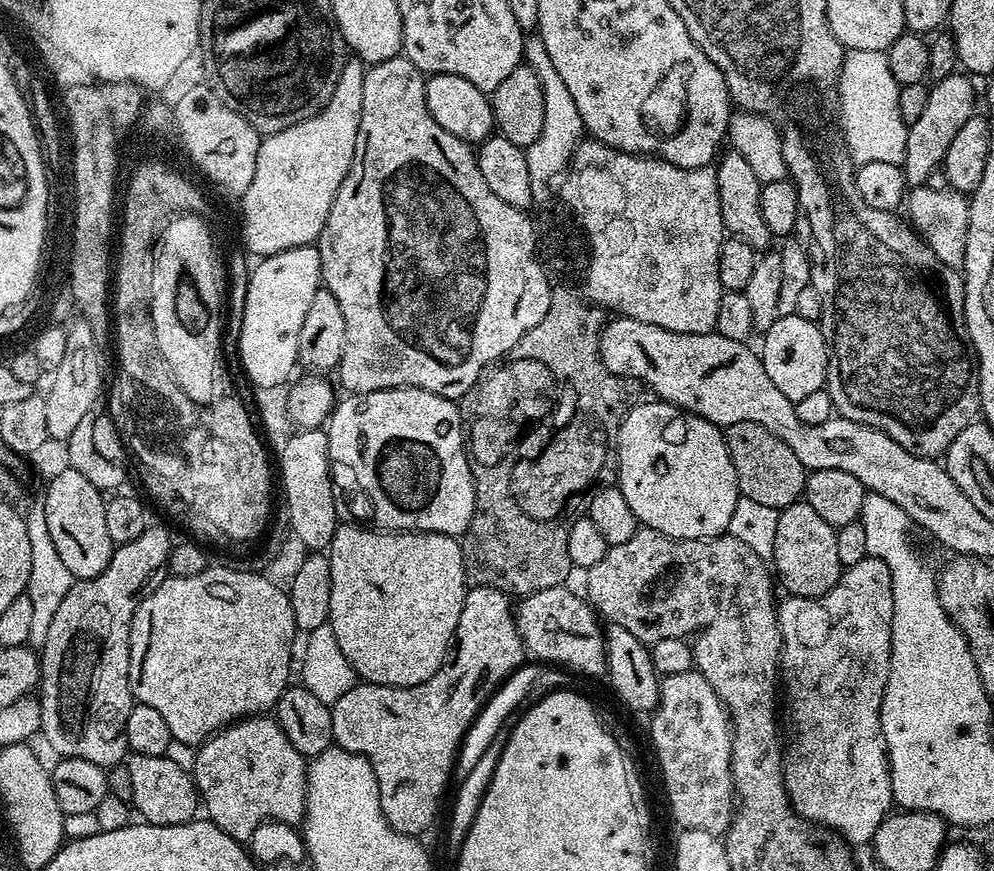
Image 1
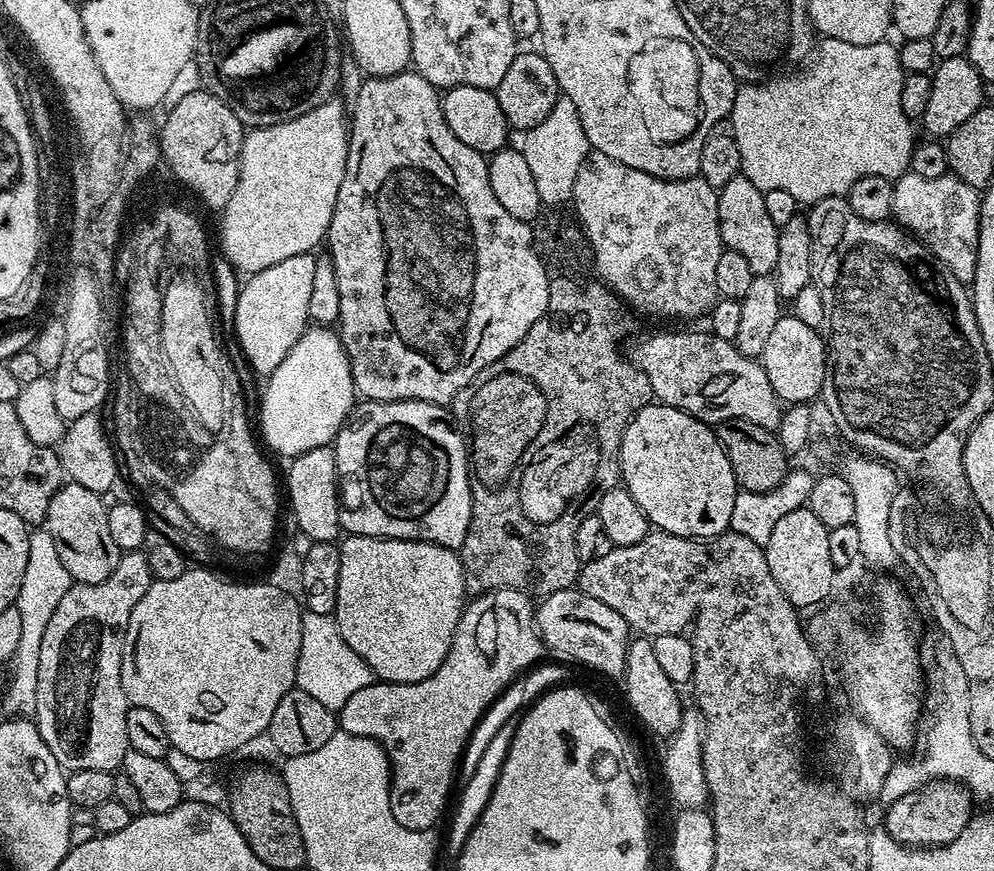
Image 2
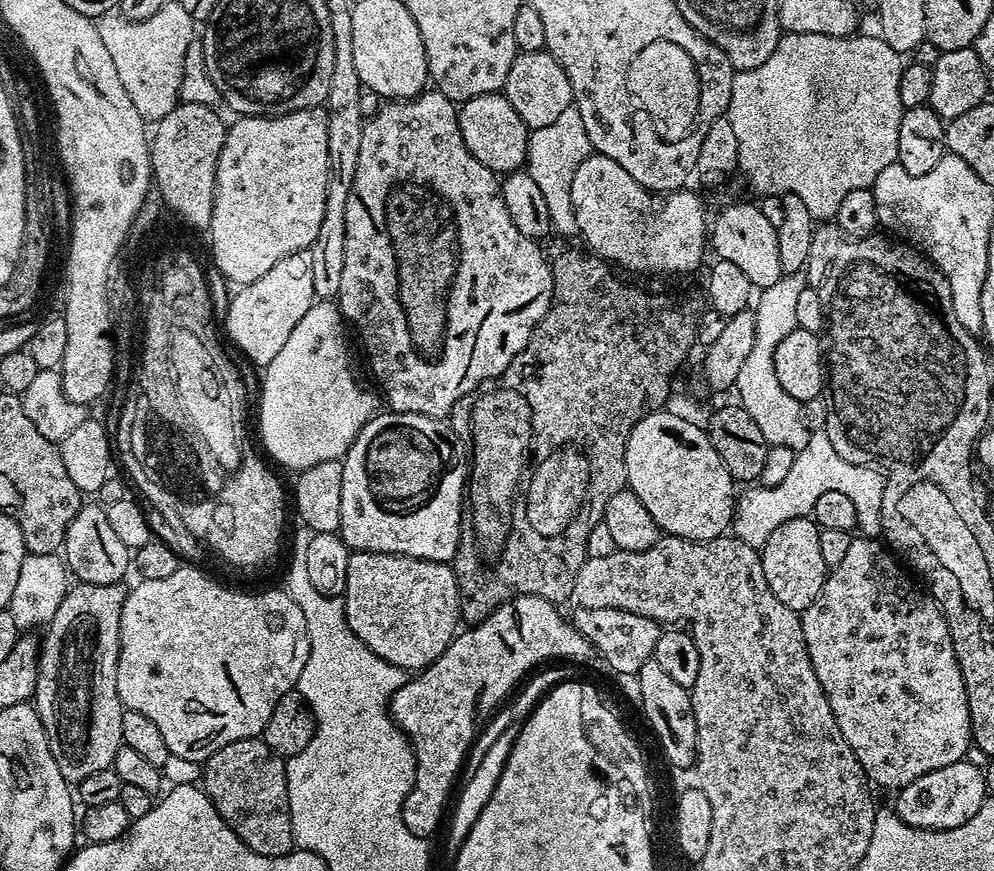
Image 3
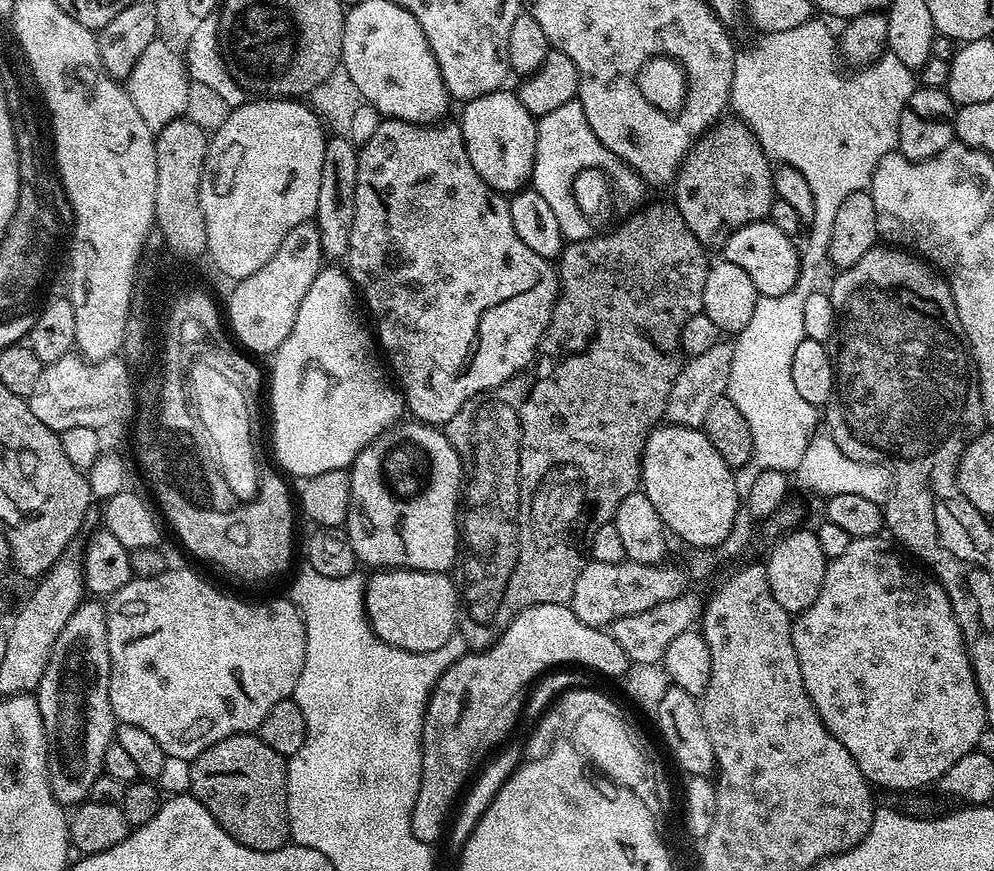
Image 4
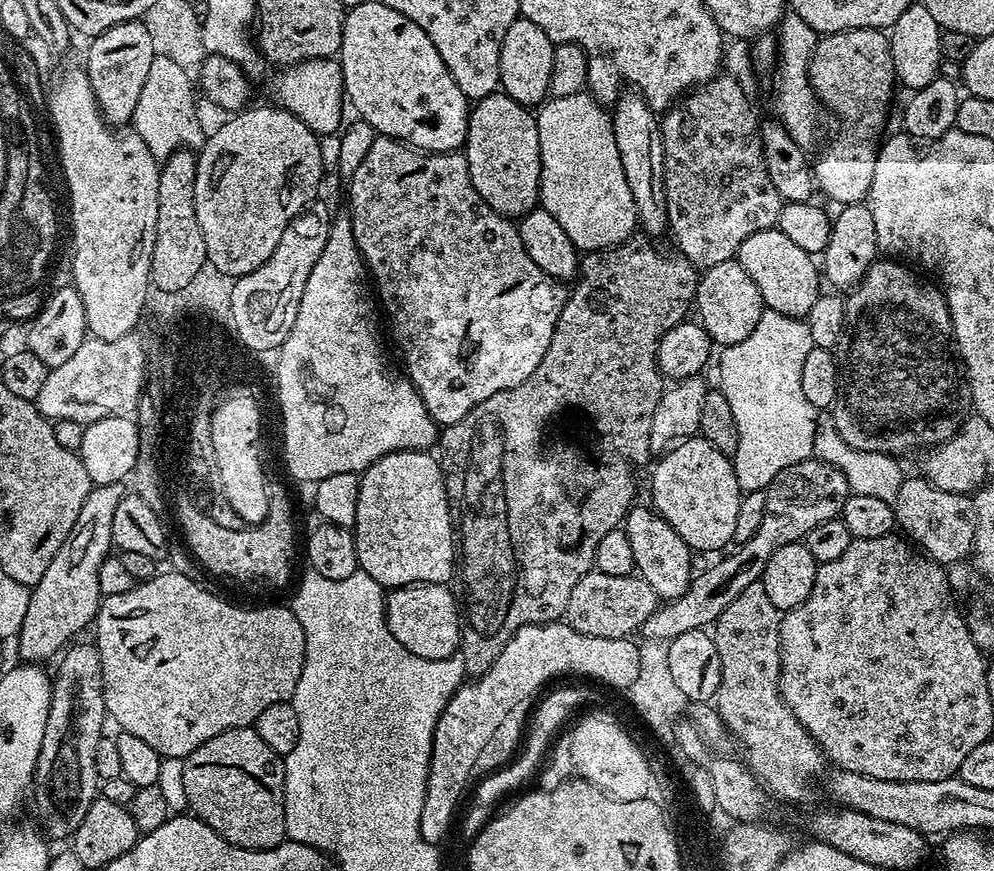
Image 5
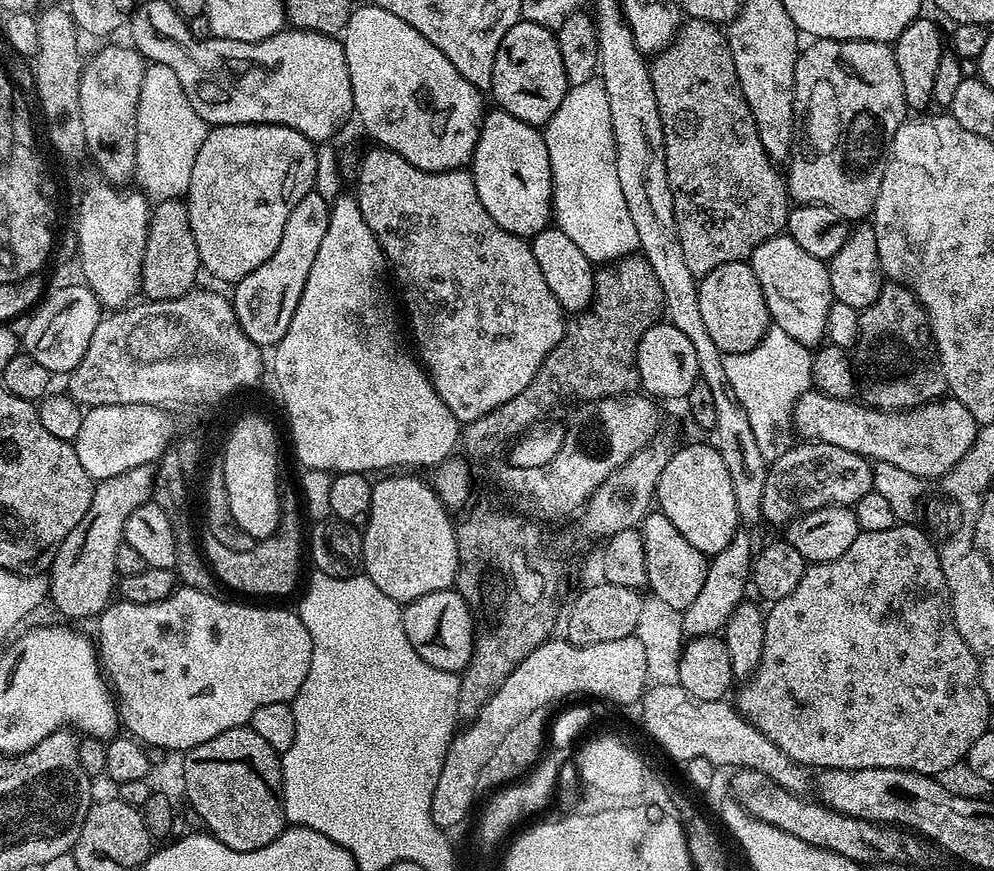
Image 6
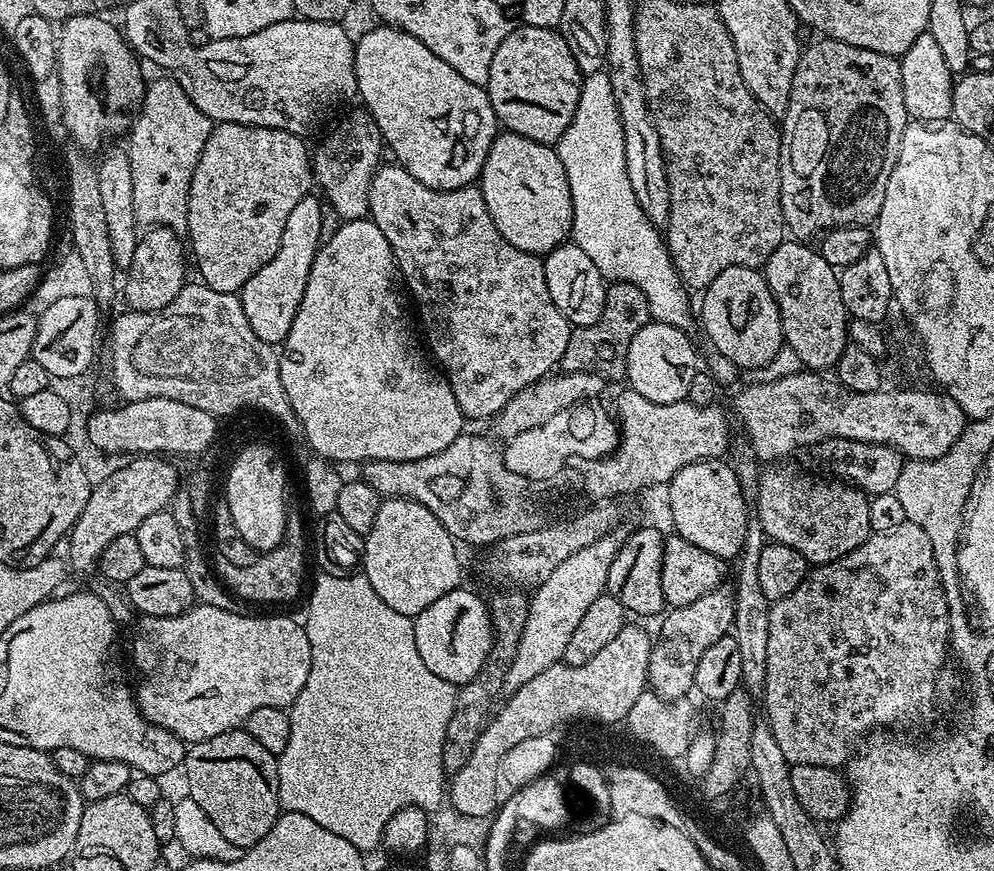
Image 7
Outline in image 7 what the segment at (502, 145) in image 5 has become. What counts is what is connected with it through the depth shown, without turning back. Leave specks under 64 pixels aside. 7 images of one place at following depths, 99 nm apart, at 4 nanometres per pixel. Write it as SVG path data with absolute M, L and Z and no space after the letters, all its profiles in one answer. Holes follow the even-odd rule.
M501 131L490 146L490 154L486 154L478 187L482 198L486 198L486 210L490 210L494 226L498 226L498 234L502 234L510 246L543 257L571 237L570 182L566 182L566 170L562 170L553 145Z

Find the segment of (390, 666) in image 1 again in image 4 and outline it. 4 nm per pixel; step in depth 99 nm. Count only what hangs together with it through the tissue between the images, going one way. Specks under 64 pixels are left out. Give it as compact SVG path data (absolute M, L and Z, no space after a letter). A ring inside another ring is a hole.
M409 568L376 570L366 580L364 609L376 636L388 644L407 652L433 652L438 650L458 628L458 588L452 585L452 576L442 572L419 572Z

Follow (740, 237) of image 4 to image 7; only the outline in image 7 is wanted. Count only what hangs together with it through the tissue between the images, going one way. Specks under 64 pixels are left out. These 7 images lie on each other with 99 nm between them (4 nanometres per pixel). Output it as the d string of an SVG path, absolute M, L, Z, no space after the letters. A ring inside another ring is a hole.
M796 238L785 239L778 250L770 254L762 271L778 302L785 345L794 350L805 369L823 373L835 369L842 350L850 343L850 317L842 302L837 269L832 268L815 247L807 248L804 244L807 243Z

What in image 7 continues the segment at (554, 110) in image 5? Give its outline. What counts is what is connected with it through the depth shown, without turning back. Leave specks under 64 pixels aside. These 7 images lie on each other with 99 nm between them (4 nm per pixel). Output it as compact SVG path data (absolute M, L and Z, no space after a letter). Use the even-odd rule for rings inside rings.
M607 71L589 72L581 79L578 108L574 110L574 118L570 118L570 126L562 134L555 145L558 158L562 162L562 170L566 170L566 182L570 182L570 198L572 199L572 235L571 239L582 246L590 262L598 266L598 270L608 282L630 282L646 294L648 315L655 323L669 324L675 328L691 329L694 324L694 312L688 309L689 293L680 283L672 259L668 253L667 243L658 233L657 225L642 210L634 189L630 186L626 170L626 154L623 145L623 126L619 118L618 102L614 98L614 89Z

